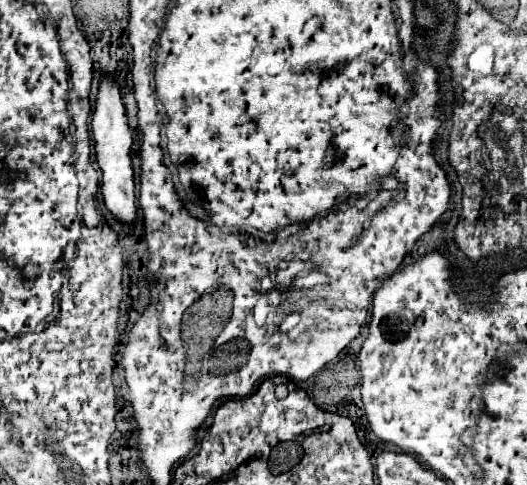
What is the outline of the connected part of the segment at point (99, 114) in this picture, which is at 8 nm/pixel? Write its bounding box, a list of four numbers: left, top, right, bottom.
[91,73,135,223]

